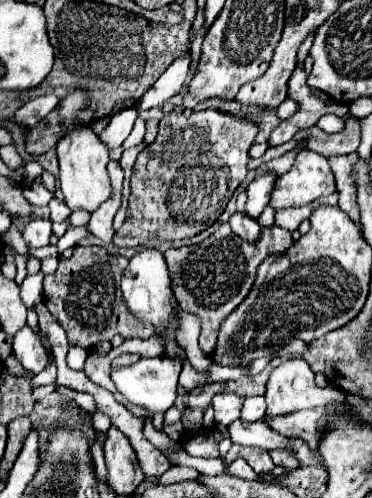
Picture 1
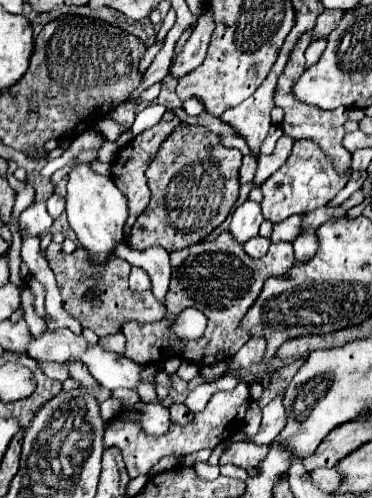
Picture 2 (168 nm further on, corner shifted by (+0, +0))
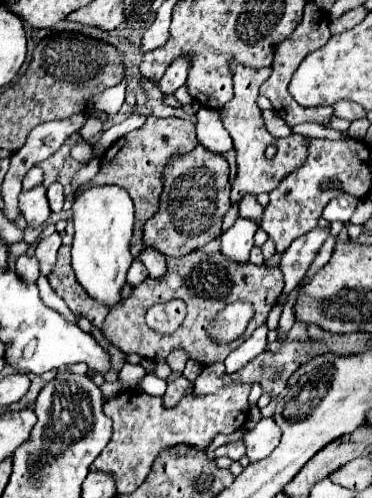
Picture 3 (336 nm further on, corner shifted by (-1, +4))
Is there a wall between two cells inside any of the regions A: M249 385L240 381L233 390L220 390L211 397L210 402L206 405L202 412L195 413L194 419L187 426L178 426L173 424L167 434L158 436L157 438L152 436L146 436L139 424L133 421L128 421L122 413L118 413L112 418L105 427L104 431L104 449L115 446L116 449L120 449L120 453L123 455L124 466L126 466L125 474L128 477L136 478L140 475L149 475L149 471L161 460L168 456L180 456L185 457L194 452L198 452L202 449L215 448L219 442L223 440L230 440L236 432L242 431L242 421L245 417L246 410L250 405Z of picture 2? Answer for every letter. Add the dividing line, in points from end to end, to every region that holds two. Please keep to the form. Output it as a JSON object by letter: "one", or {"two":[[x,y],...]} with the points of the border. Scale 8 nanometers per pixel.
{"A":"one"}

